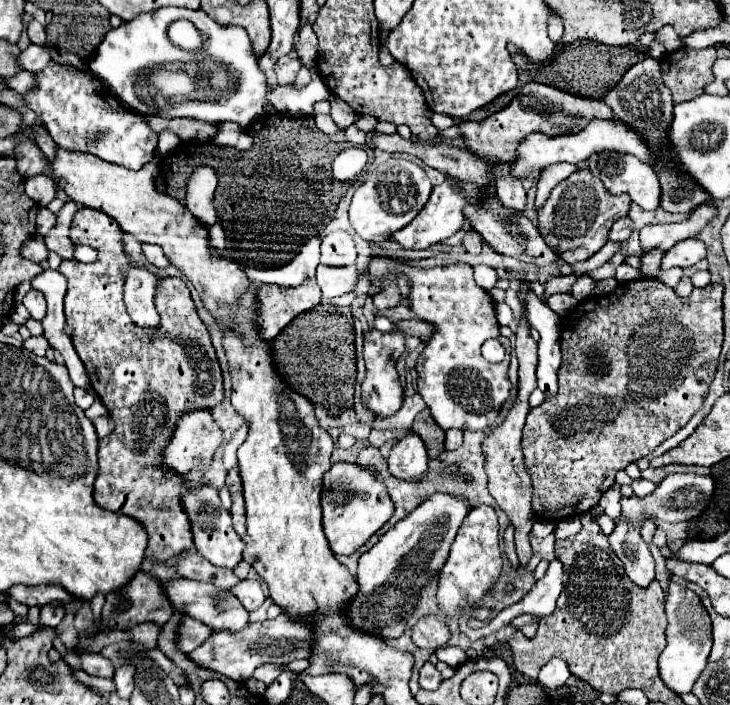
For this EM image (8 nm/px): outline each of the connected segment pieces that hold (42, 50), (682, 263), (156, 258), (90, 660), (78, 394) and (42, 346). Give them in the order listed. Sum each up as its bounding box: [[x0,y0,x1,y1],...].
[[20,45,50,71],[660,239,706,269],[142,245,170,269],[80,653,114,677],[74,387,96,409],[24,337,48,355]]

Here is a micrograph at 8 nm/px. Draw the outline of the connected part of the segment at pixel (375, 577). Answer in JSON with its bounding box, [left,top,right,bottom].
[348,493,468,639]

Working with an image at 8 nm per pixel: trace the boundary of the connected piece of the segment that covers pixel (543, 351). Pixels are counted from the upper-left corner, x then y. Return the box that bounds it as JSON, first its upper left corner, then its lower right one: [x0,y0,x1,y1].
[528,289,560,397]

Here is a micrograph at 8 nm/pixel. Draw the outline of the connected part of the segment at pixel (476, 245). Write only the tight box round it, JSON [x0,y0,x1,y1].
[462,231,482,255]

